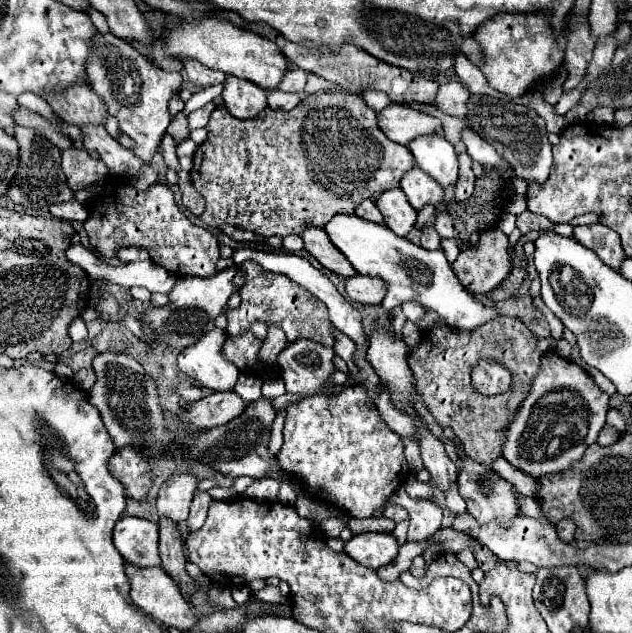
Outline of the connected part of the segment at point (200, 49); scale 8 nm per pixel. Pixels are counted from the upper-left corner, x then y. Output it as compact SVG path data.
M217 18L191 20L191 22L181 20L181 24L183 26L179 26L177 30L163 28L163 36L169 46L167 52L175 58L185 56L185 58L199 60L207 68L221 70L221 72L237 76L237 78L245 78L245 80L261 86L263 90L277 90L281 80L285 78L285 74L289 72L289 62L287 62L285 54L281 52L281 48L275 42L271 42L259 34L235 28L231 22L217 20Z

